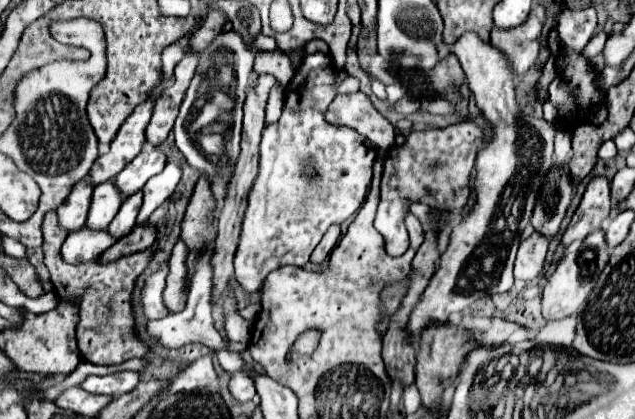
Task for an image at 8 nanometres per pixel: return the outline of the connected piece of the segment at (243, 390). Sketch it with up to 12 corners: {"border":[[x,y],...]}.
{"border":[[245,371],[231,373],[229,393],[247,403],[255,397],[253,379]]}

